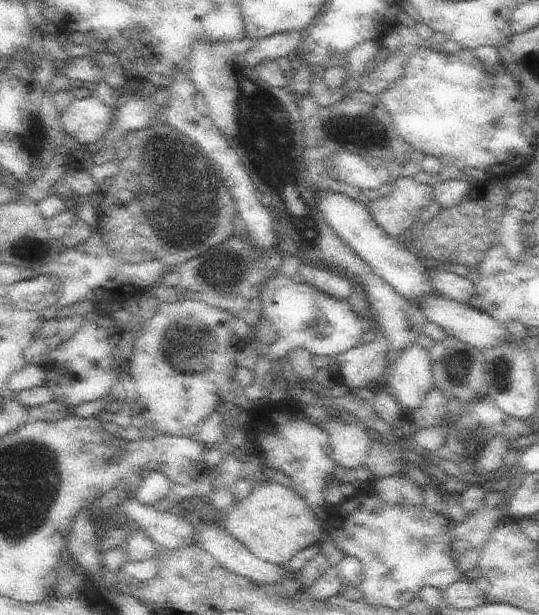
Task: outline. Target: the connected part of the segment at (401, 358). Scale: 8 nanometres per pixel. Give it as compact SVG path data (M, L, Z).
M418 342L407 345L395 357L387 386L406 413L418 409L435 386L428 350Z

